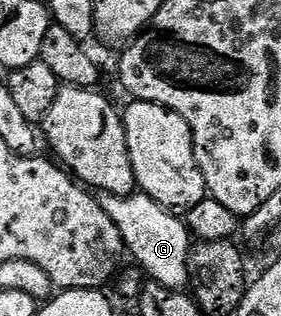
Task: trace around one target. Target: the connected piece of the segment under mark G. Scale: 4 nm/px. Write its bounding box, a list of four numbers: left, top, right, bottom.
[100,194,191,292]

